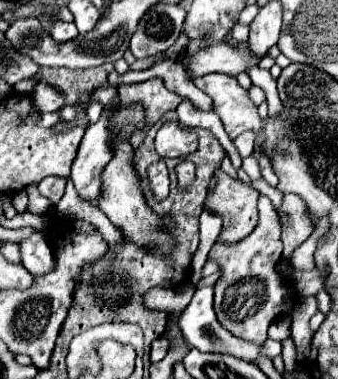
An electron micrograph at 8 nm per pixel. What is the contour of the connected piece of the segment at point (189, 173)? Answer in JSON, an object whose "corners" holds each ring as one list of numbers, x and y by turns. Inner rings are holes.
{"corners":[[184,160,184,162,176,168,176,172,178,172,178,182,180,182,180,186,184,188,184,186,188,186,188,182,192,182,192,178,194,178,194,164,192,164,190,160]]}

